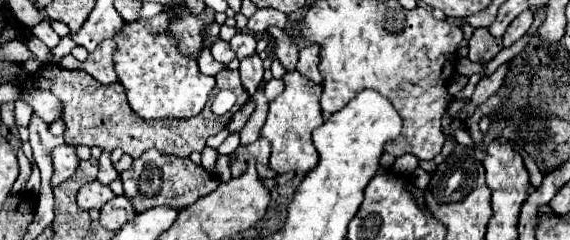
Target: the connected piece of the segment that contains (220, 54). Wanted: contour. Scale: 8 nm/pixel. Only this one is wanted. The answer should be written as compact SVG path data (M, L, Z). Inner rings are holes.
M218 40L214 46L212 46L212 56L220 62L220 64L228 64L230 60L236 58L236 54L232 52L230 44L224 42L224 40Z

